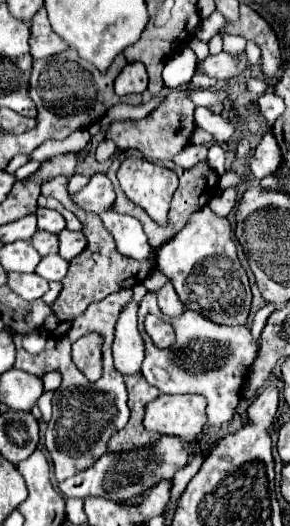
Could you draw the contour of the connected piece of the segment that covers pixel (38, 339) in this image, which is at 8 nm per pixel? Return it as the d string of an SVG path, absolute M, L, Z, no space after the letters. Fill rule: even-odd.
M42 331L32 333L32 335L24 335L22 347L24 347L28 353L42 353L44 345L46 345L46 337L44 337Z

